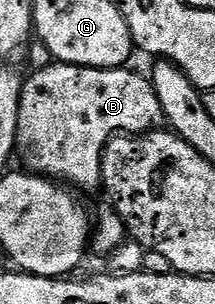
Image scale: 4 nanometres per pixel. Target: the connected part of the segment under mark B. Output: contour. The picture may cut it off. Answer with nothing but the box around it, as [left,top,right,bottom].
[19,61,164,192]

